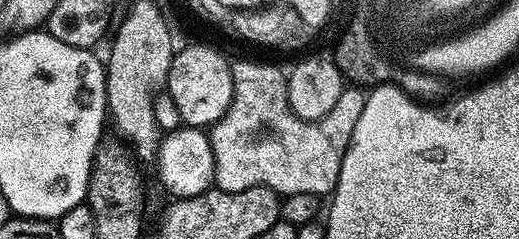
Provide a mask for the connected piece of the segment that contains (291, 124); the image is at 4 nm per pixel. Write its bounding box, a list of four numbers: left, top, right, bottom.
[209,60,367,198]

